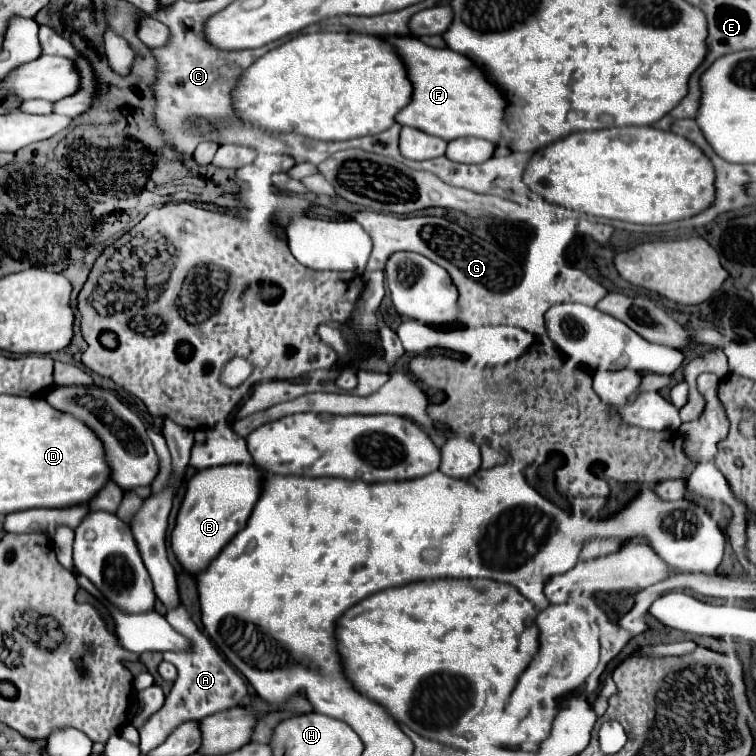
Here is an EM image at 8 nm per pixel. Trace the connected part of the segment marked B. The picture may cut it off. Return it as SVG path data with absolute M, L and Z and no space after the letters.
M255 465L209 467L209 469L203 469L203 471L197 471L187 481L185 499L181 503L175 527L171 531L171 549L177 557L177 561L181 563L181 567L189 575L199 575L201 571L205 571L205 567L219 555L219 551L229 543L229 539L245 527L245 523L247 523L247 519L253 511L253 505L259 499L259 491L261 491L261 471Z

